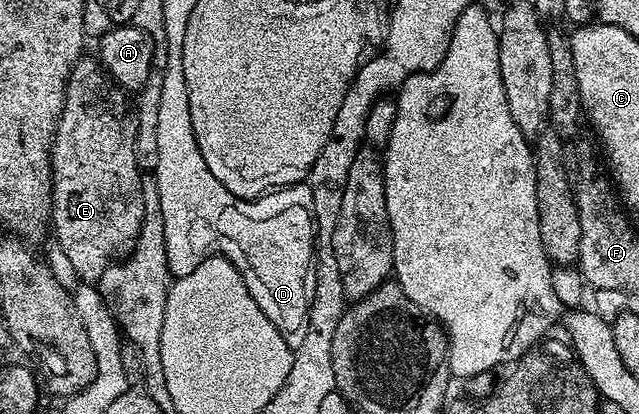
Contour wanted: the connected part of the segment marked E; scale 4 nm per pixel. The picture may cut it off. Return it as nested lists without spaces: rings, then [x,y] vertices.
[[[82,56],[65,81],[65,103],[57,118],[57,131],[53,133],[49,152],[53,165],[51,230],[82,283],[96,283],[107,267],[127,259],[143,224],[143,172],[137,166],[137,115],[125,96],[126,91],[106,73],[96,57]]]

